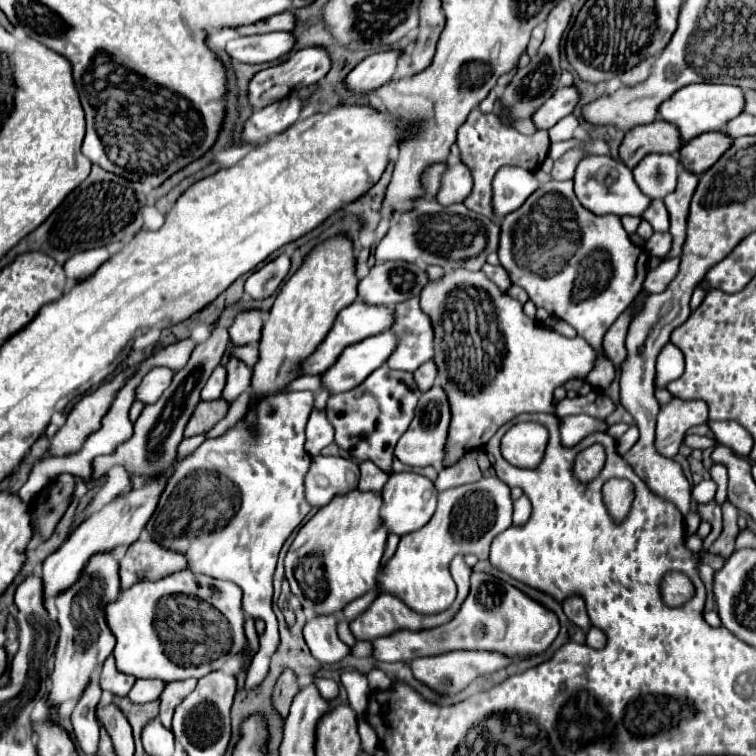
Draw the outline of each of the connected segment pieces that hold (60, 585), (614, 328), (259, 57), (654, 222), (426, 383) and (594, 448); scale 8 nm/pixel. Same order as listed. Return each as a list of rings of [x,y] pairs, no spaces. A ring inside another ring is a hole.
[[[158,478],[158,482],[144,482],[142,486],[130,488],[126,494],[118,494],[112,498],[104,508],[88,516],[76,530],[70,534],[70,538],[44,560],[44,570],[42,570],[42,580],[44,580],[44,596],[56,596],[70,588],[78,578],[88,562],[88,558],[96,552],[106,552],[114,548],[126,548],[132,542],[138,540],[140,532],[144,530],[146,522],[150,520],[150,514],[154,514],[158,506],[158,498],[162,494],[162,486],[166,486],[168,478]]]
[[[642,288],[642,292],[634,298],[634,302],[618,316],[618,320],[610,326],[610,330],[606,332],[604,336],[604,352],[606,356],[614,362],[614,364],[622,364],[624,356],[626,356],[626,348],[624,348],[624,338],[626,338],[626,330],[628,330],[628,324],[634,316],[634,312],[644,304],[644,300],[648,298],[648,292],[646,288]]]
[[[272,32],[262,36],[234,38],[226,44],[226,52],[232,60],[260,64],[260,62],[272,62],[282,54],[290,52],[292,44],[294,36],[290,32]]]
[[[654,200],[648,210],[642,214],[644,220],[650,222],[650,226],[654,228],[654,232],[668,232],[670,222],[668,222],[668,210],[664,206],[662,200]]]
[[[434,360],[430,362],[424,362],[416,372],[414,372],[414,380],[418,384],[418,388],[422,392],[430,390],[434,386],[434,380],[436,380],[436,374],[438,374],[438,368],[434,366]]]
[[[592,444],[574,458],[574,476],[580,482],[590,482],[594,476],[598,476],[602,466],[604,466],[604,450],[600,444]]]

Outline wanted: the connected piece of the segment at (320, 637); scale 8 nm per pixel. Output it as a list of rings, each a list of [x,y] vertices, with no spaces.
[[[316,616],[304,626],[304,640],[320,664],[340,662],[350,648],[336,634],[336,616]]]

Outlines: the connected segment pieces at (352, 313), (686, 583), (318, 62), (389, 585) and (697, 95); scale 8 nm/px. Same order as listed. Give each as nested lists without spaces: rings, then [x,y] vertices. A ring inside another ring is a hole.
[[[354,302],[350,304],[348,308],[344,308],[334,326],[330,328],[330,334],[322,340],[322,344],[318,346],[318,350],[314,350],[314,354],[310,358],[306,358],[306,362],[302,362],[302,374],[300,376],[318,376],[322,374],[324,370],[328,370],[336,358],[342,354],[342,350],[350,344],[356,344],[368,336],[374,336],[374,334],[380,334],[384,330],[390,328],[390,324],[394,322],[394,310],[390,308],[384,308],[384,306],[372,306],[372,304],[362,304],[362,302]]]
[[[668,572],[664,576],[664,580],[662,580],[660,594],[662,594],[664,602],[680,602],[680,604],[684,604],[692,596],[692,592],[694,592],[694,588],[692,588],[690,580],[684,574],[680,574],[680,572]],[[670,586],[674,588],[672,590],[674,594],[668,594]]]
[[[304,48],[290,56],[290,60],[276,64],[272,68],[260,70],[254,80],[248,82],[248,98],[250,106],[254,110],[260,110],[262,106],[268,106],[270,102],[278,102],[278,98],[286,98],[286,94],[296,94],[300,88],[316,84],[326,72],[330,70],[330,58],[322,48]]]
[[[484,476],[474,484],[464,484],[458,488],[450,488],[438,494],[438,508],[432,520],[418,532],[406,534],[400,538],[396,554],[384,564],[386,570],[380,570],[378,586],[382,586],[382,594],[394,594],[408,608],[420,614],[436,614],[446,610],[456,598],[456,584],[448,572],[448,564],[458,554],[474,554],[478,560],[486,560],[490,552],[490,542],[512,526],[512,498],[510,488],[496,476]]]
[[[688,84],[680,90],[676,90],[662,106],[658,108],[658,116],[664,122],[670,122],[672,126],[678,128],[682,142],[696,138],[702,132],[714,132],[722,130],[722,126],[736,118],[742,112],[744,106],[744,96],[738,86],[730,84]]]

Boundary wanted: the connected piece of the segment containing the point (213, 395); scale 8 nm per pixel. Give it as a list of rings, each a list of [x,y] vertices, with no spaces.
[[[220,364],[208,378],[206,386],[202,388],[202,400],[216,400],[222,394],[224,386],[226,386],[226,368]]]

